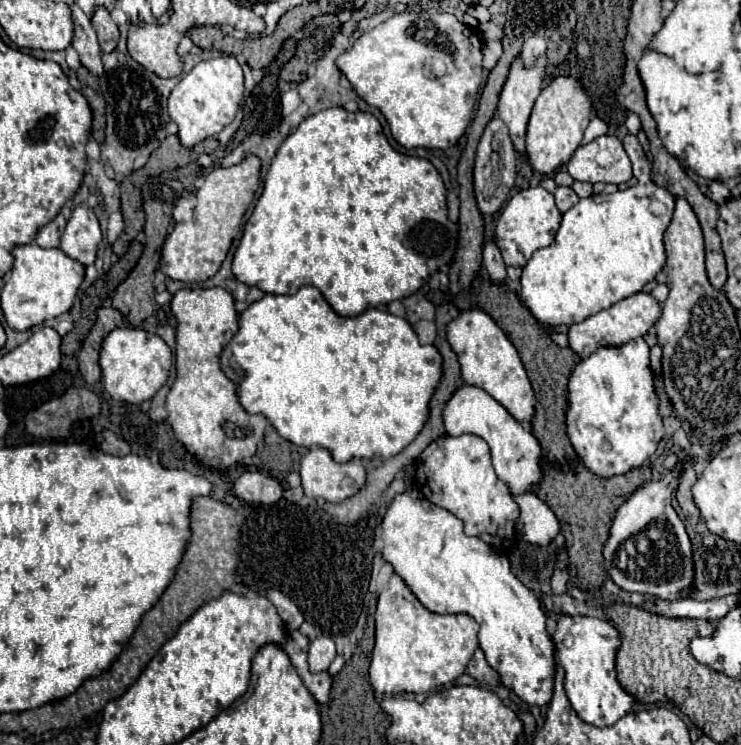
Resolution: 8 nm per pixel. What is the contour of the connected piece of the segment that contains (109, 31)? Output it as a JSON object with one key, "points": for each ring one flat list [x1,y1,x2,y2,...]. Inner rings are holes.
{"points":[[98,7,94,11,94,15,92,15,92,27,94,27,96,35,98,35,98,43,100,43,102,51,104,53,114,51,114,47,118,43,118,27,112,21,112,17,110,17,110,13,108,13,106,7]]}

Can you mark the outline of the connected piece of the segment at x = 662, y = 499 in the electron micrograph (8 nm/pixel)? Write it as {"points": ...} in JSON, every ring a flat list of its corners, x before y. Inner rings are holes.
{"points":[[674,467,658,483,644,483,644,487,632,493,616,511,608,541,604,543,604,569,620,589,630,593,656,595,666,601,690,597,690,585,694,585,692,543,682,519,670,503,676,485,678,467]]}

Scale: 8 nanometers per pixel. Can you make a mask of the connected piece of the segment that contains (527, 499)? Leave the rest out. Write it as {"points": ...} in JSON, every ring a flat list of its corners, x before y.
{"points":[[530,491,514,495,514,501,520,507,520,521,516,525,518,537,532,545,548,545,560,531,560,525,548,505]]}

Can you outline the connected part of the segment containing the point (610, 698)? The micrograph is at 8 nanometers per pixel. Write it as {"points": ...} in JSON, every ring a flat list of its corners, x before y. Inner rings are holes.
{"points":[[564,615,558,621,554,643,558,665,562,665,566,671,564,677,566,695,582,721,596,727,608,727,632,711,636,697,624,691,616,679,614,657,620,647,620,635,612,623,594,617]]}

